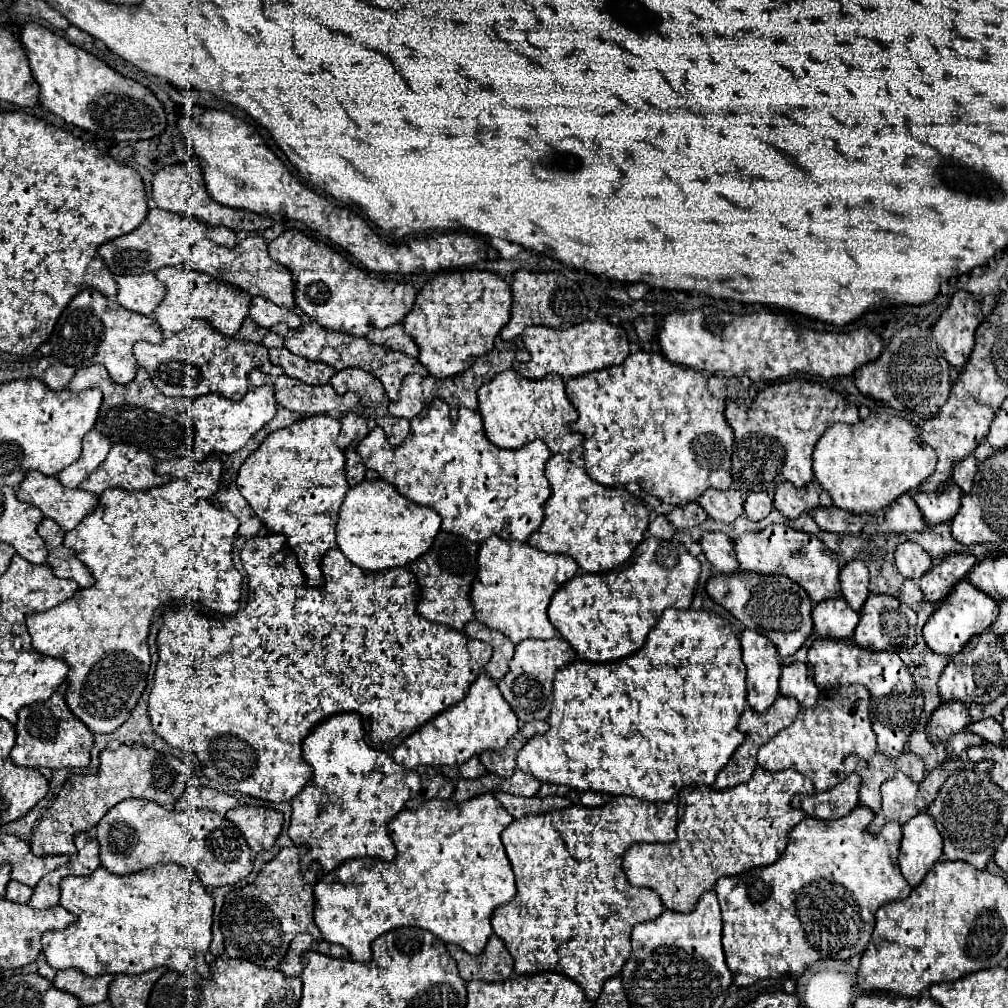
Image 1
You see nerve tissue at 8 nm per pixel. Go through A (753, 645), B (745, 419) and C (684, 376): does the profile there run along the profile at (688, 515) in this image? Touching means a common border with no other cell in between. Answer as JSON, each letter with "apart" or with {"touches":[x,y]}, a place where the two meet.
{"A":"apart","B":"apart","C":{"touches":[683,504]}}

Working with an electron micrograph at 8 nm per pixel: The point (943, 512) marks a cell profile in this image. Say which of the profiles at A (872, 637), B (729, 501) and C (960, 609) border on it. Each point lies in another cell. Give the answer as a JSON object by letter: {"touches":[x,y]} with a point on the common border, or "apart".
{"A":"apart","B":"apart","C":"apart"}

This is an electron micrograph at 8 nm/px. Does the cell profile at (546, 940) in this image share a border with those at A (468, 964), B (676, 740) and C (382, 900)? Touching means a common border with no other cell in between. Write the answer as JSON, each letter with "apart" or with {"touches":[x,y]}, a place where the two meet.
{"A":{"touches":[506,949]},"B":{"touches":[644,799]},"C":{"touches":[513,873]}}

